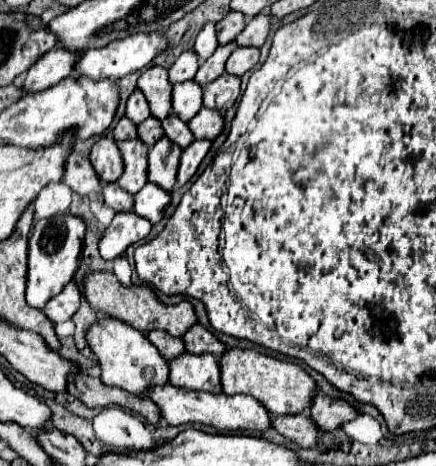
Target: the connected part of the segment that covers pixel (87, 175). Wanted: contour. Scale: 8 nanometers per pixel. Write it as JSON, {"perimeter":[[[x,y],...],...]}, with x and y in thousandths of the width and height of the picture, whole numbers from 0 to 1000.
{"perimeter":[[[163,326],[154,335],[149,369],[140,386],[181,421],[204,421],[213,408],[227,408],[232,399],[227,378],[218,373],[204,339],[181,335],[177,326]]]}

